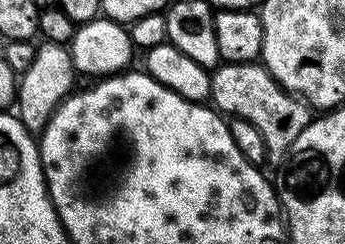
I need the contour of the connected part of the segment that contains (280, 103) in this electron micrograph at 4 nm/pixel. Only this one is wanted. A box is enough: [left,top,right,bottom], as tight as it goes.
[210,63,312,166]

